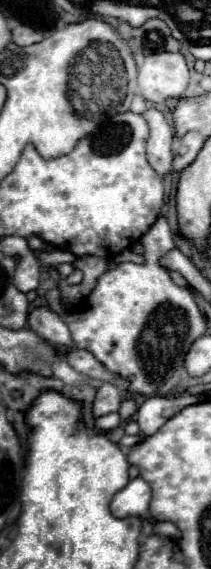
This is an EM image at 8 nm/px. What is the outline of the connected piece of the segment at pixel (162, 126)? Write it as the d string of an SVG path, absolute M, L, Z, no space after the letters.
M146 110L142 114L150 124L150 138L148 138L148 162L162 178L172 170L172 138L174 128L168 124L160 110Z

